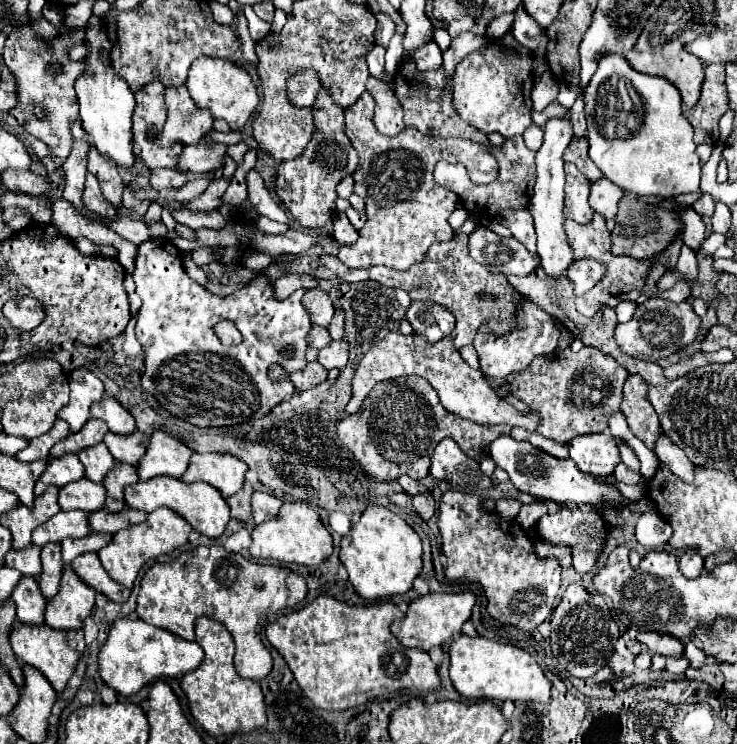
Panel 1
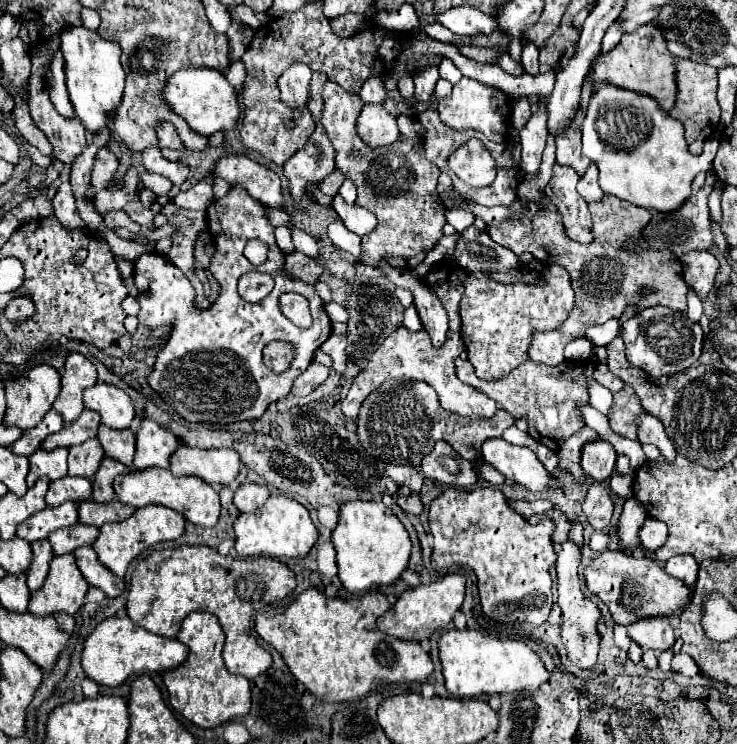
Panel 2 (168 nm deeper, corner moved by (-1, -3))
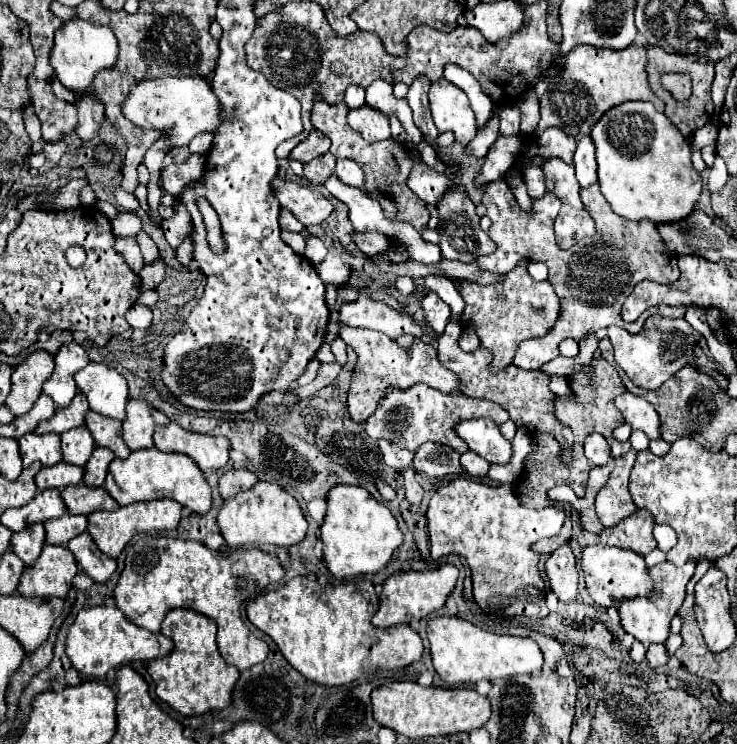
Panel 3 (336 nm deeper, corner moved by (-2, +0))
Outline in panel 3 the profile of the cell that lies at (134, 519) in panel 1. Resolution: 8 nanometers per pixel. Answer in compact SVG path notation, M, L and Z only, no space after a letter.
M71 485L61 489L61 497L67 505L67 513L71 515L87 515L91 511L117 511L119 505L105 491L105 487L87 487L87 485Z

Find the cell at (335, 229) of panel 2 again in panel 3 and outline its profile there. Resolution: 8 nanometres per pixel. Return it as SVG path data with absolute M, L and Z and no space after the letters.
M427 293L423 297L423 311L425 311L425 321L435 329L437 335L441 335L441 331L449 323L449 315L451 315L449 305L441 301L435 293Z

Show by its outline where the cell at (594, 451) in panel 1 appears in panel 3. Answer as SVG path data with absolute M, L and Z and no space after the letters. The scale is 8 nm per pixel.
M591 433L587 439L585 439L585 457L589 459L591 465L607 465L609 459L611 459L611 447L609 447L609 441L599 435L599 433Z

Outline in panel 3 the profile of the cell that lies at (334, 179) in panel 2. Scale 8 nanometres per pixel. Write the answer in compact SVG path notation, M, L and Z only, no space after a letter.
M325 153L319 159L313 159L313 161L303 165L303 177L311 185L321 185L333 173L335 173L335 157L331 153Z

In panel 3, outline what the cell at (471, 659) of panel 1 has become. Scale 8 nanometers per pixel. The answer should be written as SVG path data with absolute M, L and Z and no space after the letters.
M441 615L431 619L427 623L427 637L433 667L439 673L439 677L451 687L473 685L479 679L491 681L507 675L539 673L543 667L543 653L539 651L539 645L533 639L487 633L475 627L473 623L465 621L463 617Z

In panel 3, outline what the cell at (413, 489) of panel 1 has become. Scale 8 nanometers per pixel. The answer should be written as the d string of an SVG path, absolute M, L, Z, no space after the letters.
M379 439L379 449L383 453L383 459L389 467L393 467L395 471L403 471L407 467L411 467L411 459L413 453L407 449L401 449L399 445L387 441L387 439Z

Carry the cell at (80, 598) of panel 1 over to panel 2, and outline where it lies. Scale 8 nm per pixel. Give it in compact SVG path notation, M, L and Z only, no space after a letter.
M72 554L54 556L50 562L50 574L42 590L32 594L28 610L34 616L50 616L56 612L74 616L82 608L88 588L90 586L78 570Z

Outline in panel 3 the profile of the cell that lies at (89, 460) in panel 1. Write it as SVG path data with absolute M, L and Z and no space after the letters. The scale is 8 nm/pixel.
M85 425L65 431L61 435L61 453L63 453L63 461L67 463L83 467L83 463L87 463L87 459L91 457L93 449L95 449L95 441Z

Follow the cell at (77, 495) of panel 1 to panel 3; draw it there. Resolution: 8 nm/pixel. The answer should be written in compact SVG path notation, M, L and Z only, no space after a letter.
M65 461L55 463L53 467L43 467L35 475L35 485L39 491L45 489L59 489L59 487L69 487L69 485L79 485L83 479L83 469Z

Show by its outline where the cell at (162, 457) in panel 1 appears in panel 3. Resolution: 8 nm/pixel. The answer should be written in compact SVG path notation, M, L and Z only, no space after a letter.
M129 399L127 417L123 421L125 445L129 445L131 451L153 447L153 431L163 423L169 423L169 419L161 411L145 401Z

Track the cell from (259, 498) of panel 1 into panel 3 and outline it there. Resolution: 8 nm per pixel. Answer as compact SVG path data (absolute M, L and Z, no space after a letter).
M229 469L219 477L219 493L223 499L237 495L239 491L247 491L247 487L253 487L259 481L257 473L247 469Z

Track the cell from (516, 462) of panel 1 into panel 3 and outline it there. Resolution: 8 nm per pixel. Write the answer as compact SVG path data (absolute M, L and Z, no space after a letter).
M467 419L455 425L455 433L489 463L505 465L511 459L511 443L499 433L499 427L491 419Z

